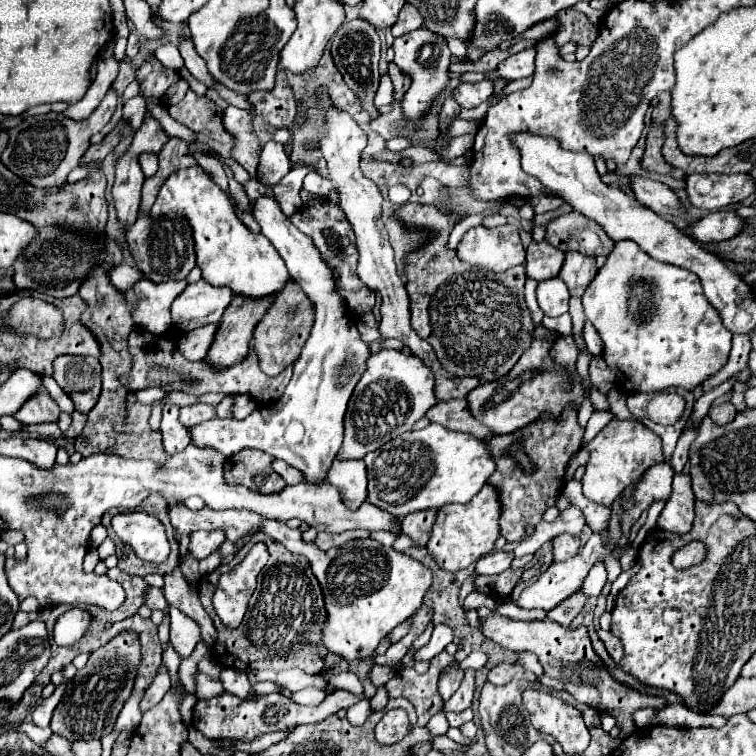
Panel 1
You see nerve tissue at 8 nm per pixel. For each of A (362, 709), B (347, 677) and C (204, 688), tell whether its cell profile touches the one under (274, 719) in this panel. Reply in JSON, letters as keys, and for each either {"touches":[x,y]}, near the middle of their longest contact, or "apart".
{"A":{"touches":[355,702]},"B":{"touches":[350,692]},"C":{"touches":[211,698]}}

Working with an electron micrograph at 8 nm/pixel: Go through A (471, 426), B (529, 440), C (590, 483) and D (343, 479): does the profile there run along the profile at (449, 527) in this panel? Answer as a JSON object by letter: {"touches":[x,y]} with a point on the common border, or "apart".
{"A":"apart","B":{"touches":[500,504]},"C":"apart","D":"apart"}

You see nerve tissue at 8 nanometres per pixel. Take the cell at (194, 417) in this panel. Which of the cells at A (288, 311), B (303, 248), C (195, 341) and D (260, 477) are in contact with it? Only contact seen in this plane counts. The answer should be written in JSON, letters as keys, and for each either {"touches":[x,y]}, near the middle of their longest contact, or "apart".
{"A":"apart","B":{"touches":[202,422]},"C":"apart","D":"apart"}

